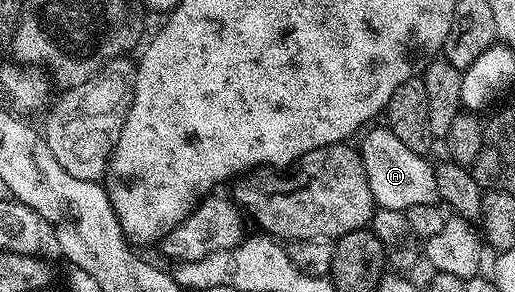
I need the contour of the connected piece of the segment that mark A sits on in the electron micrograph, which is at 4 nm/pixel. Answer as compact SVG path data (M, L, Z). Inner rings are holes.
M381 126L375 131L367 130L361 136L362 143L360 142L362 164L375 204L384 210L405 212L412 209L412 205L438 203L436 171L432 163L430 167L431 160L425 155L412 153L412 149L408 149L408 145L404 145L404 141L400 141L400 137L396 137L396 133L392 133L389 126Z

